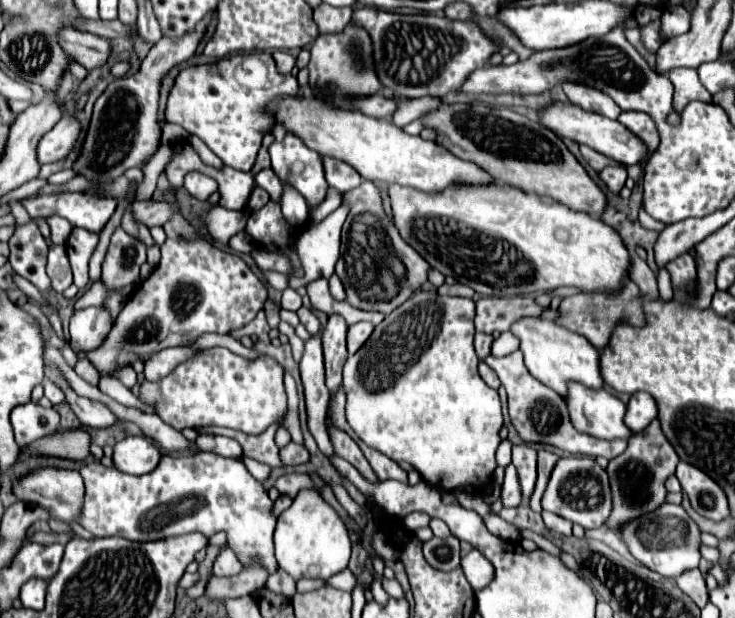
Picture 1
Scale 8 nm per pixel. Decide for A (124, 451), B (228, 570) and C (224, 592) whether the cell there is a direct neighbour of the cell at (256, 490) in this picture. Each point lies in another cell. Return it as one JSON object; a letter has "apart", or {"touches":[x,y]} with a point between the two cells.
{"A":{"touches":[138,475]},"B":{"touches":[235,555]},"C":{"touches":[259,566]}}

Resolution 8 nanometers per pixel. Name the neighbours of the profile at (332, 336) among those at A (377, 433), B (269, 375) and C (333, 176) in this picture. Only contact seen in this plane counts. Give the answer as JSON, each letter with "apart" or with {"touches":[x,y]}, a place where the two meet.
{"A":{"touches":[342,370]},"B":"apart","C":"apart"}

